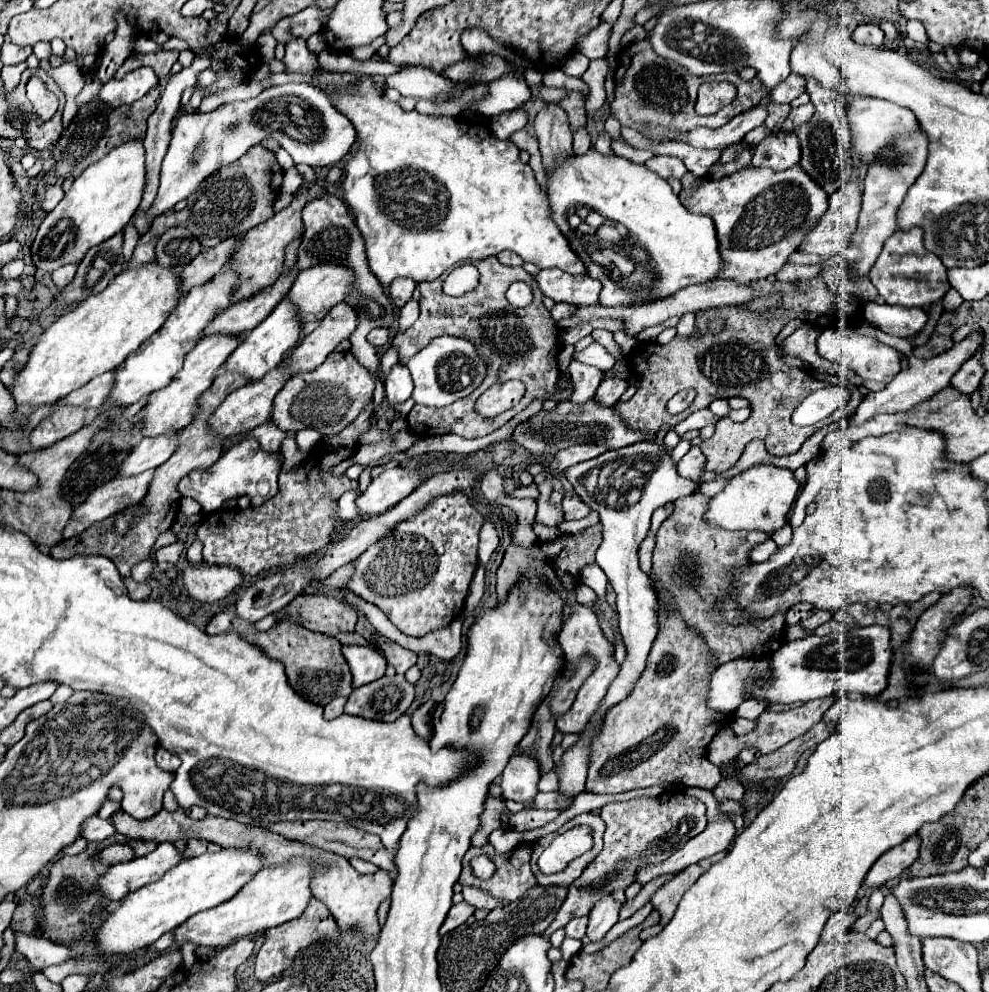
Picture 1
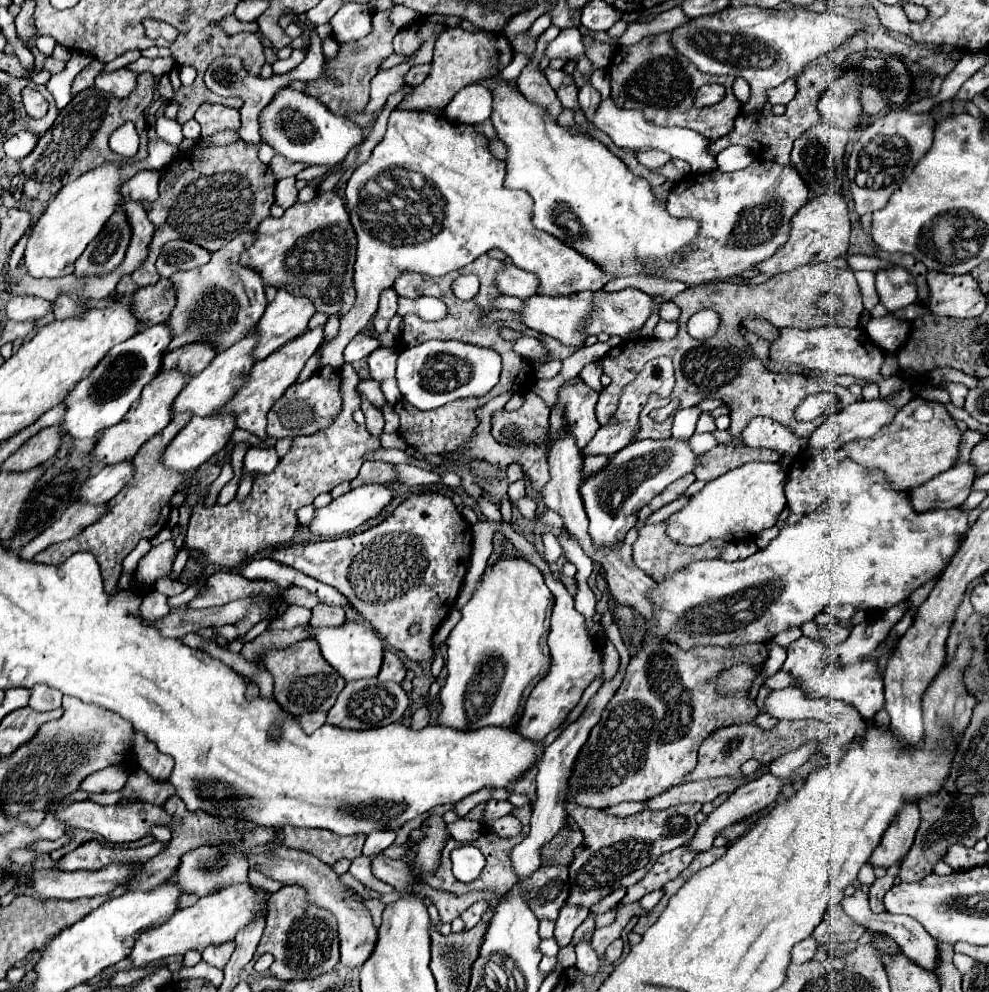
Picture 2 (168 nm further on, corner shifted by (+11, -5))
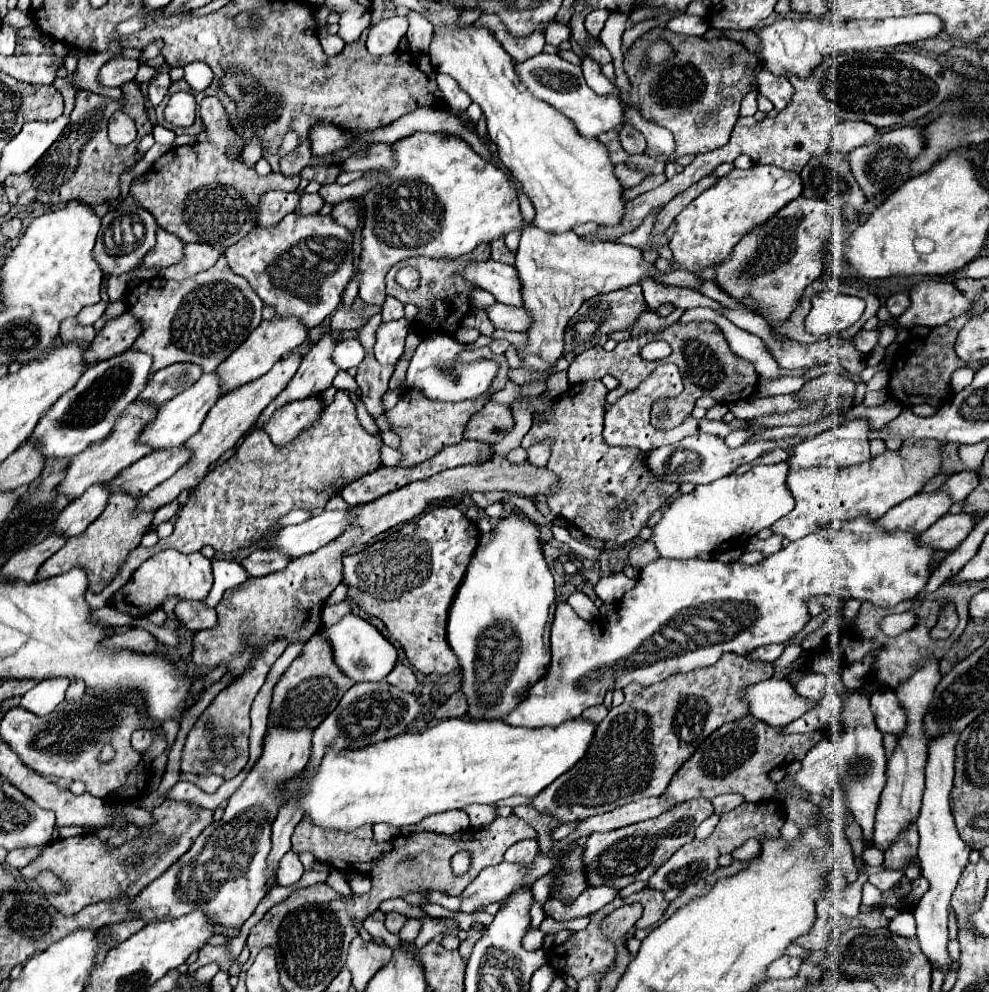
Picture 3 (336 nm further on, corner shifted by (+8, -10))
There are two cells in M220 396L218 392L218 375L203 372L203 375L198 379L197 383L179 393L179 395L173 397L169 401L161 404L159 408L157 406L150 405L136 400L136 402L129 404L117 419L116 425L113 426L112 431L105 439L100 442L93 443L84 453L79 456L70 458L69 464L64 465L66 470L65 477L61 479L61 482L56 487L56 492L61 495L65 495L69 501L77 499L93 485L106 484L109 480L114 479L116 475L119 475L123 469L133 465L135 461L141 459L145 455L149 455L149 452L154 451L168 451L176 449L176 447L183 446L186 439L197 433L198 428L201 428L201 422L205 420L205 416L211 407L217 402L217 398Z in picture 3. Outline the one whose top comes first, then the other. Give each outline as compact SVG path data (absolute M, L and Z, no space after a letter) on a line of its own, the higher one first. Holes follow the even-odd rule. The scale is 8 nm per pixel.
M203 372L197 383L179 393L169 401L161 404L157 408L156 415L153 420L149 420L147 426L141 430L138 435L138 443L145 444L154 451L168 451L183 446L186 439L197 433L201 428L201 422L205 420L205 416L211 407L217 402L220 396L218 392L218 375Z
M136 400L129 404L117 419L116 425L105 439L93 443L84 453L79 456L70 458L69 464L64 465L66 470L65 477L56 487L56 492L65 495L69 501L77 499L93 485L106 484L109 480L114 479L123 469L133 465L135 461L145 455L149 455L152 449L145 444L138 443L138 435L141 430L147 426L149 420L154 419L157 412L157 406L150 405Z

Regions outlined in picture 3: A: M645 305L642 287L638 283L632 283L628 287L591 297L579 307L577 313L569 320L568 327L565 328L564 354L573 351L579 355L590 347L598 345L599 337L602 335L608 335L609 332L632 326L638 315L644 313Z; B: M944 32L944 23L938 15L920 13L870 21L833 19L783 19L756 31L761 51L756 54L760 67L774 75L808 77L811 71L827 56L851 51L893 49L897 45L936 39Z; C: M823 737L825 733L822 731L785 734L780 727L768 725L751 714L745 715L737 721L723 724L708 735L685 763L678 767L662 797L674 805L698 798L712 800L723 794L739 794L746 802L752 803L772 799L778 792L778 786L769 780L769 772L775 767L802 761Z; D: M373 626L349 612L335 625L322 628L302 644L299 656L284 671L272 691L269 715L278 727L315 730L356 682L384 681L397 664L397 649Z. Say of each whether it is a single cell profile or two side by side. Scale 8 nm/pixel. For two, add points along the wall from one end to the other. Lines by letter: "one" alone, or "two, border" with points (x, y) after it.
A: one
B: one
C: one
D: two, border (321, 631), (332, 646), (333, 661), (349, 677), (356, 681)

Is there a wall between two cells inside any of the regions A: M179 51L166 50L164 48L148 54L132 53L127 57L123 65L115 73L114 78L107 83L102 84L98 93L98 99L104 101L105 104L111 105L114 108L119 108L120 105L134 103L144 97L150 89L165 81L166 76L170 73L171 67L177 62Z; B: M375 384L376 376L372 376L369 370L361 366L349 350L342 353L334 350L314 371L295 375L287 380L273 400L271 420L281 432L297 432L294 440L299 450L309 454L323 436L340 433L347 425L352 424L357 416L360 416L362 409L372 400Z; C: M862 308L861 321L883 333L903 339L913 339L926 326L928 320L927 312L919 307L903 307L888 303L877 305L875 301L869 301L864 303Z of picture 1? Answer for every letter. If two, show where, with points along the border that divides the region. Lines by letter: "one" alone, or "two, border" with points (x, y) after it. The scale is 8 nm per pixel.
A: two, border (114, 78), (121, 77), (139, 66), (148, 66), (162, 81)
B: two, border (297, 432), (301, 428), (309, 426), (315, 428), (323, 435)
C: one

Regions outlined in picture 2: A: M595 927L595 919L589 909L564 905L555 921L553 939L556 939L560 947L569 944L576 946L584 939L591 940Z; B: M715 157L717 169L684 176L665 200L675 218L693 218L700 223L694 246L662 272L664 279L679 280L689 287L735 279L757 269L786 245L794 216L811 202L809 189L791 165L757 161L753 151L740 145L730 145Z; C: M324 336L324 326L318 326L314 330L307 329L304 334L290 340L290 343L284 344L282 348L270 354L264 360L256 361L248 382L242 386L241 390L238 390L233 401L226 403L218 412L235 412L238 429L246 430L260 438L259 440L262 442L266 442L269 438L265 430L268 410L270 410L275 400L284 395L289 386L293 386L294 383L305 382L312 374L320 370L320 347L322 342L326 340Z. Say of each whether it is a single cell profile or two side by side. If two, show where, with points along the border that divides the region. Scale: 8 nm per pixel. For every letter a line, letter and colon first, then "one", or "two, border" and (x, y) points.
A: two, border (589, 910), (588, 914), (571, 935), (571, 943)
B: two, border (755, 160), (742, 169), (730, 171), (717, 169)
C: two, border (319, 350), (305, 362), (295, 382)

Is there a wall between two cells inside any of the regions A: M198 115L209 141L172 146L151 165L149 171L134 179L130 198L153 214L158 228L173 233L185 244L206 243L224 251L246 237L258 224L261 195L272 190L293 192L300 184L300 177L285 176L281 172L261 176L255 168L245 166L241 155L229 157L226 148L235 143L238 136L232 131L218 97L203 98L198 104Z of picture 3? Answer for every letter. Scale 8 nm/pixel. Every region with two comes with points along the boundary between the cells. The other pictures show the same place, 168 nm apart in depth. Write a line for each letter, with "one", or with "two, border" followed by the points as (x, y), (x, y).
A: one

